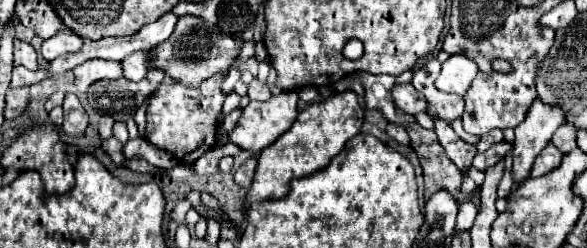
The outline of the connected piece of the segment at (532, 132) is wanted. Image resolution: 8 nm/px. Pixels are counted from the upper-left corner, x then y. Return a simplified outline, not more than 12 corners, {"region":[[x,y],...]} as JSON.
{"region":[[539,100],[515,128],[515,184],[563,122],[559,106]]}

